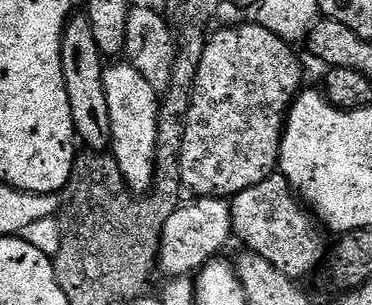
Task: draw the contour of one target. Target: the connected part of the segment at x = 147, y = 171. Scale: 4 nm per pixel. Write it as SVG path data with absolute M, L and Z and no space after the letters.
M125 60L115 61L103 69L104 88L108 96L108 114L112 116L112 140L109 153L113 154L120 168L120 176L128 188L145 196L154 188L158 164L158 108L160 94Z

